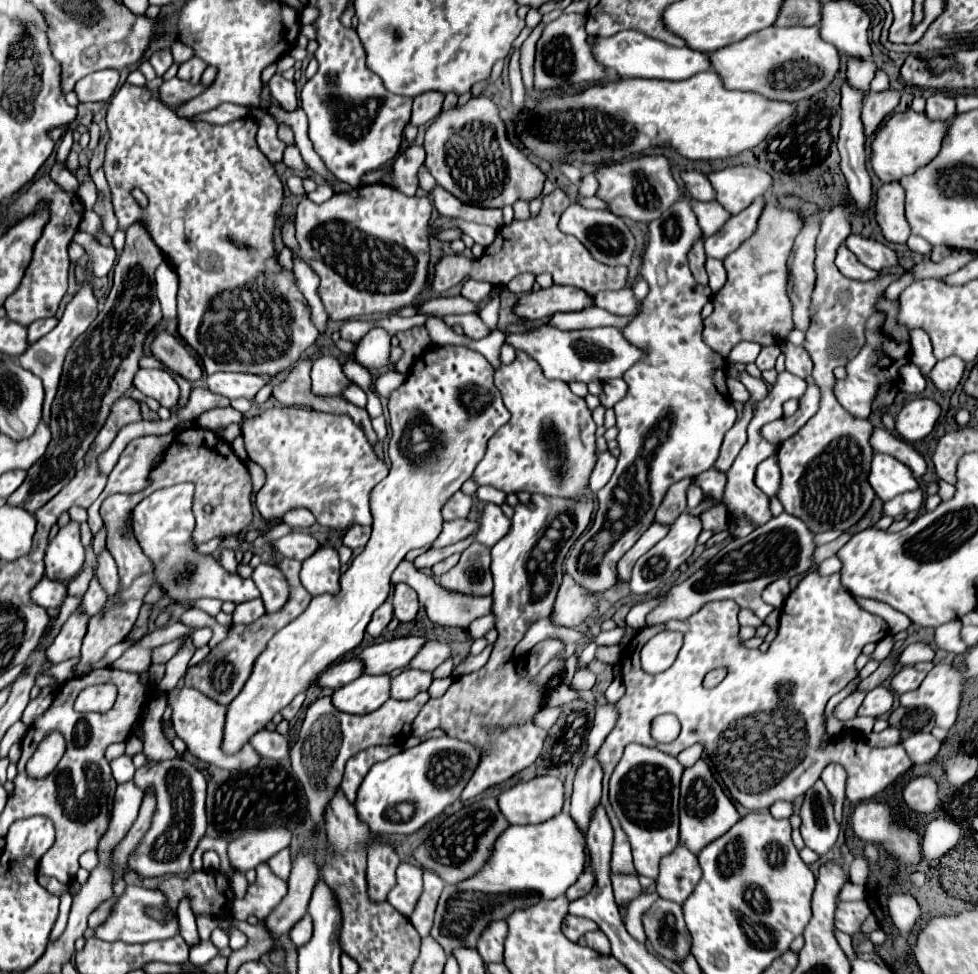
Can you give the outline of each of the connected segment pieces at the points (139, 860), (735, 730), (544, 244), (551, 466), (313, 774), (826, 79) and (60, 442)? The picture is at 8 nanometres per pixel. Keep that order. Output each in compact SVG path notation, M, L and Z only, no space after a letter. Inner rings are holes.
M172 758L164 762L146 762L144 768L136 770L134 784L144 792L148 788L156 792L156 812L148 832L128 856L128 868L140 876L186 874L190 870L192 852L206 832L206 778L186 760Z
M812 572L798 582L798 586L790 592L782 608L778 636L766 654L762 654L760 650L750 650L742 646L739 636L739 611L740 607L732 600L716 600L706 604L702 610L698 610L694 616L690 616L684 622L646 626L636 632L620 656L622 682L626 686L626 692L614 704L618 710L616 726L612 728L612 732L608 734L608 738L602 742L598 750L598 762L604 771L600 803L605 808L614 828L614 846L612 846L610 861L611 871L614 874L636 874L630 860L628 840L616 820L616 814L608 798L610 772L614 770L614 764L618 764L622 756L622 748L630 742L638 742L644 746L658 746L658 748L664 746L666 754L678 754L688 746L702 744L704 746L702 756L710 760L710 766L720 774L724 786L728 788L730 798L748 810L764 810L776 800L790 800L790 802L796 800L808 788L812 788L812 784L820 778L822 768L830 762L842 764L849 775L846 797L852 804L858 804L882 792L886 786L890 786L900 774L908 772L912 766L901 743L886 746L886 748L868 748L863 736L859 734L838 735L823 741L822 734L826 732L826 728L822 722L822 712L826 702L830 700L830 696L844 690L854 680L856 676L854 660L860 656L864 644L880 642L888 634L888 624L880 616L862 610L858 602L850 596L850 592L842 588L840 574L820 576L818 572ZM665 629L680 630L684 634L684 644L680 648L680 654L666 672L654 674L654 676L644 674L640 668L640 650L652 637ZM716 668L726 668L728 670L726 678L716 688L704 688L702 686L704 676ZM658 714L674 714L680 720L680 726L682 726L680 736L670 744L660 744L650 736L652 720Z
M556 188L550 196L544 198L544 206L536 216L532 216L530 220L524 220L524 222L514 220L508 228L500 228L496 232L496 240L486 248L482 258L478 258L478 260L470 260L466 256L442 258L436 266L430 288L434 292L442 294L444 290L450 290L456 284L460 284L462 278L466 278L466 276L470 276L474 280L486 280L486 282L498 286L498 284L508 284L516 274L522 274L522 272L532 272L534 276L548 272L552 276L554 284L574 286L574 288L584 290L590 296L600 290L624 288L626 274L628 274L624 266L608 266L608 264L594 260L590 256L590 252L586 252L586 248L582 248L582 244L578 244L578 240L574 240L574 236L558 230L558 216L568 208L568 204L570 204L568 196L560 188Z
M518 352L516 360L500 366L494 384L502 394L510 420L488 442L486 456L476 466L472 480L482 486L494 486L506 494L526 490L530 494L594 498L588 488L588 476L596 464L596 424L584 398L570 392L562 380L550 380L542 374L536 360Z
M420 692L412 700L386 700L382 708L370 714L350 716L350 714L338 712L330 704L330 696L324 696L324 698L318 698L306 710L306 718L298 734L298 742L290 748L290 764L294 774L304 786L304 794L308 800L306 810L314 822L314 832L322 826L324 810L340 786L346 760L370 746L380 746L380 744L400 746L412 734L412 722L418 716L420 708L428 702L428 698L430 698L428 692Z
M818 26L810 28L764 28L744 40L724 46L710 54L710 64L722 78L726 90L758 92L768 100L798 102L806 96L814 96L830 84L834 72L838 72L840 56L838 50L820 38ZM796 74L798 82L796 82Z
M126 230L124 252L114 266L114 284L106 304L66 356L58 394L52 404L52 440L48 450L28 470L26 480L8 498L8 504L26 508L34 514L52 496L56 496L74 476L76 462L88 452L90 444L106 422L112 404L130 390L132 378L138 372L138 360L144 354L142 344L146 332L152 330L162 318L160 300L156 296L154 270L160 262L164 262L164 254L150 238L152 236L148 230Z

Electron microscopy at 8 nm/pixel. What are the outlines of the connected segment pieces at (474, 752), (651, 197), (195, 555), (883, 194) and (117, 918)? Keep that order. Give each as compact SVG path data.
M450 736L430 738L414 748L402 750L402 752L394 754L392 758L378 762L370 768L370 772L366 774L366 778L358 790L358 798L356 798L358 816L370 826L370 830L374 834L412 834L418 828L422 828L426 822L430 822L432 818L442 814L442 810L446 806L450 806L452 802L456 802L456 798L460 798L464 786L468 784L468 780L470 780L472 772L476 770L478 762L482 760L482 756L484 756L482 748L476 748L474 744L468 744L464 740L456 740Z
M640 156L632 160L622 160L620 164L602 166L596 170L596 178L600 182L600 190L596 196L606 200L614 214L626 216L634 222L648 224L682 198L678 184L672 178L670 164L664 156Z
M176 484L152 492L132 510L134 536L142 552L154 564L156 584L170 600L186 608L200 598L216 598L222 602L228 600L234 604L258 598L258 590L254 588L252 580L226 572L210 554L198 552L198 546L192 540L192 532L196 526L194 512L192 512L192 498L194 498L192 484Z
M898 182L884 184L876 192L876 222L888 242L906 242L910 224L904 218L904 192Z
M128 886L126 892L122 896L118 896L118 900L112 906L110 916L106 918L106 922L94 930L96 938L106 940L106 942L122 940L122 942L130 942L130 944L140 944L140 942L164 940L164 938L176 936L178 934L178 920L176 918L168 918L164 924L160 924L160 922L152 920L150 916L146 916L146 912L144 912L146 904L162 908L164 906L164 896L158 894L158 890L148 890L148 888L140 888L140 886Z

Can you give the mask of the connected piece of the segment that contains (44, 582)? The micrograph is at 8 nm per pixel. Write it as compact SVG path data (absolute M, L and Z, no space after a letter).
M42 576L42 580L30 590L30 598L42 608L58 608L66 598L66 584Z

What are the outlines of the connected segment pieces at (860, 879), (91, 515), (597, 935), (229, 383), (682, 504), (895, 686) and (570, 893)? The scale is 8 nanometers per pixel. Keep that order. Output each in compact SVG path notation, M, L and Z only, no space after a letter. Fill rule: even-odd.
M854 858L852 864L848 866L848 876L850 876L850 882L856 882L856 884L866 884L866 878L868 878L868 864L864 858Z
M94 502L94 504L88 508L88 524L90 524L90 530L92 530L94 534L96 534L96 532L100 530L100 526L102 526L102 518L100 518L98 510L100 510L100 504L98 504L98 502Z
M596 930L596 932L586 932L586 934L579 939L578 943L594 948L596 952L610 952L610 944L608 944L606 936L604 936L600 930Z
M216 372L216 374L208 376L206 382L208 382L208 388L214 394L226 396L230 400L234 400L234 398L248 398L248 400L252 400L262 386L272 382L272 378L268 374L260 376L260 374Z
M684 478L672 484L656 512L656 520L662 524L672 524L684 510L686 510L686 488L690 486L692 478Z
M906 666L902 670L898 670L892 678L890 678L890 690L894 694L904 694L910 692L914 688L918 688L918 684L924 680L924 672L918 672L914 666Z
M586 868L586 870L580 874L580 878L576 880L576 884L572 884L572 886L566 890L564 896L568 898L568 902L578 900L578 898L584 896L592 886L594 886L594 874L590 872L590 868Z

